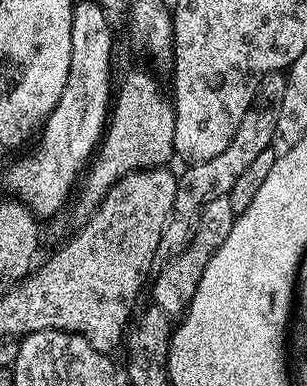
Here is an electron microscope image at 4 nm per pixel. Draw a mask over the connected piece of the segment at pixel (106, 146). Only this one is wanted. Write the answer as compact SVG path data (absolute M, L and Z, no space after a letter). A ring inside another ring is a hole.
M146 71L128 72L126 80L119 87L117 84L106 134L85 176L86 185L82 192L81 189L77 192L79 195L74 203L74 215L78 221L90 219L107 193L126 175L134 171L148 171L151 167L166 167L169 159L175 158L175 137L176 117L171 96L162 92L156 76Z

